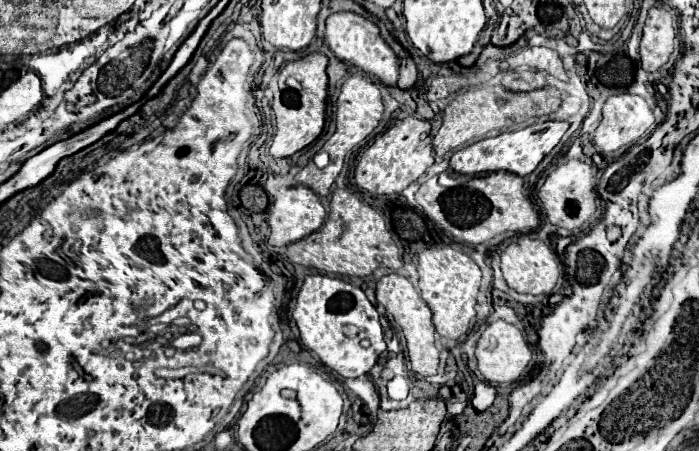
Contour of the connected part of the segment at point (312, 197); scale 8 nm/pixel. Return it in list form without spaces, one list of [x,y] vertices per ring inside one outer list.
[[[302,184],[292,186],[292,188],[280,188],[274,202],[266,208],[266,222],[270,226],[268,244],[270,246],[288,246],[292,242],[316,232],[324,224],[324,216],[326,216],[326,210],[320,204],[320,198],[316,196],[316,192],[308,190]]]

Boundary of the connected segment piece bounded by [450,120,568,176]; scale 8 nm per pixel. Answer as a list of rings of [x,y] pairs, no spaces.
[[[540,122],[530,128],[518,130],[518,132],[504,132],[494,138],[484,138],[480,142],[474,142],[462,150],[458,150],[450,158],[450,168],[458,174],[482,174],[482,172],[496,172],[496,170],[506,170],[514,172],[518,176],[528,176],[530,172],[536,170],[536,166],[542,162],[542,158],[560,142],[564,132],[568,130],[566,122]]]

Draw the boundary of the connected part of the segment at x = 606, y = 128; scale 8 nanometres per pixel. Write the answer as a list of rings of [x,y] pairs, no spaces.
[[[610,96],[602,108],[602,122],[594,132],[594,148],[600,154],[614,152],[646,140],[654,128],[654,112],[642,96]]]

